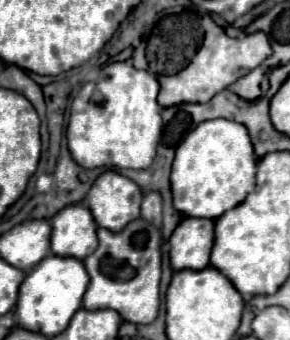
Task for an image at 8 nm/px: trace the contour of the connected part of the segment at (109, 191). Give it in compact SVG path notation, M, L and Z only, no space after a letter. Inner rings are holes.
M115 170L103 172L87 194L87 206L95 222L103 228L113 228L113 232L119 232L129 220L139 216L141 200L141 188Z

